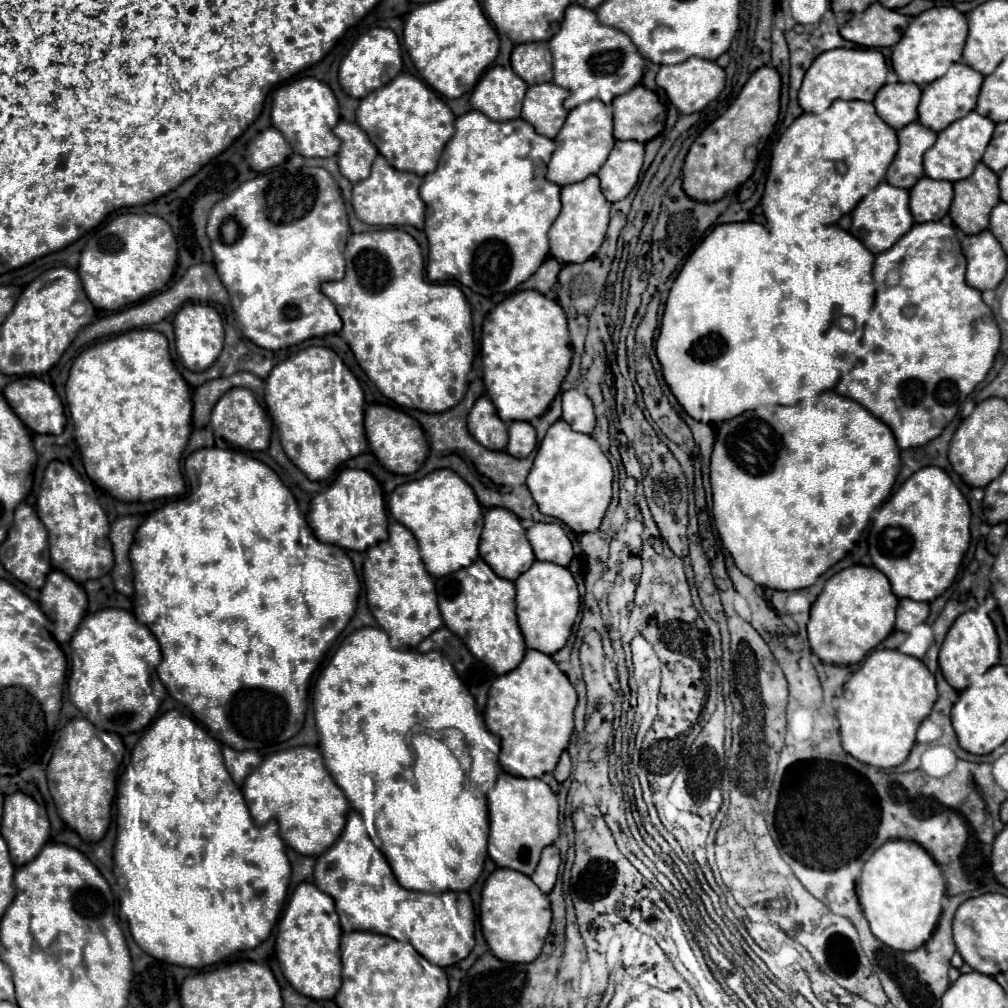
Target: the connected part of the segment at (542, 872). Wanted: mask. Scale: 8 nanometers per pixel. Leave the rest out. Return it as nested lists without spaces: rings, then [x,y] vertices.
[[[550,845],[542,851],[542,859],[540,859],[536,871],[530,875],[542,893],[552,891],[556,877],[558,877],[558,867],[560,867],[560,851],[556,845]]]

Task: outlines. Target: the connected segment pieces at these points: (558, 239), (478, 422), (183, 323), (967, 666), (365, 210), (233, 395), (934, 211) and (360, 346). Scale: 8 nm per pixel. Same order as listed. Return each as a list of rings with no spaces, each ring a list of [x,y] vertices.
[[[596,175],[586,177],[580,183],[562,187],[562,211],[548,231],[549,254],[560,263],[584,263],[588,261],[604,241],[608,229],[610,203],[600,191],[600,181]]]
[[[486,395],[480,397],[472,407],[472,411],[468,415],[468,431],[486,449],[504,451],[508,445],[506,423],[500,421],[500,417],[496,417],[496,407],[492,405],[492,401]]]
[[[188,303],[174,317],[174,333],[176,333],[176,351],[184,367],[190,371],[206,371],[222,351],[224,341],[224,325],[220,313],[210,305]]]
[[[966,611],[962,613],[950,627],[938,655],[938,663],[942,669],[944,679],[948,685],[952,685],[956,691],[962,691],[968,687],[972,675],[982,675],[986,673],[992,665],[998,663],[998,635],[988,619],[988,615],[978,613],[978,611]]]
[[[376,157],[370,177],[356,183],[352,189],[352,207],[356,211],[356,217],[368,225],[378,227],[400,227],[400,225],[412,225],[416,229],[424,227],[424,203],[418,197],[418,189],[422,185],[422,177],[414,173],[400,173],[392,169],[384,157]]]
[[[234,387],[228,393],[224,393],[224,397],[220,397],[220,401],[212,409],[210,426],[213,429],[214,442],[218,448],[238,447],[242,451],[264,451],[264,449],[268,449],[272,421],[266,415],[266,411],[258,405],[258,401],[250,389]]]
[[[922,177],[910,189],[910,209],[916,223],[940,221],[952,203],[952,183]]]
[[[400,229],[352,233],[344,251],[346,275],[342,281],[324,283],[322,293],[336,305],[344,321],[340,335],[380,393],[400,407],[442,413],[454,407],[466,393],[466,375],[472,368],[476,344],[470,305],[464,293],[456,285],[426,281],[422,256],[414,237]]]

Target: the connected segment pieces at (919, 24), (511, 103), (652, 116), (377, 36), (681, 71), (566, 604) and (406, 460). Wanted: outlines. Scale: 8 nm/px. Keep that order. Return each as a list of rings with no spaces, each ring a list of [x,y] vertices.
[[[935,6],[918,17],[910,19],[908,29],[898,45],[892,49],[892,67],[902,83],[932,83],[942,77],[952,63],[962,59],[962,49],[968,37],[966,15],[956,11],[953,6]]]
[[[494,65],[480,77],[470,103],[494,121],[510,121],[520,117],[526,91],[528,85],[510,67]]]
[[[636,85],[636,89],[630,89],[628,93],[616,97],[612,103],[614,107],[614,137],[620,141],[638,141],[638,143],[648,143],[650,139],[658,137],[664,129],[666,121],[666,107],[658,101],[658,95],[644,85]]]
[[[374,27],[368,33],[364,33],[354,47],[348,51],[348,55],[344,57],[338,77],[340,77],[340,85],[342,89],[356,99],[366,97],[368,93],[384,87],[388,81],[392,81],[392,77],[396,77],[402,71],[402,53],[400,53],[400,43],[398,37],[392,29],[382,29],[382,27]]]
[[[690,57],[678,65],[662,65],[656,75],[656,85],[666,91],[672,105],[684,115],[702,111],[708,103],[712,103],[724,89],[724,81],[724,69],[718,63],[702,57]]]
[[[534,561],[532,567],[516,581],[516,615],[528,649],[552,655],[562,649],[572,633],[572,625],[580,611],[580,593],[572,573],[550,561]]]
[[[370,405],[366,409],[364,425],[372,453],[388,471],[398,475],[412,475],[414,471],[420,469],[428,455],[428,439],[414,417],[390,405]]]

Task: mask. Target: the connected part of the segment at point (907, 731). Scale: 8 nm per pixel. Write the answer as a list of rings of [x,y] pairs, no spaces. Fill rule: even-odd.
[[[892,649],[872,651],[844,685],[844,703],[836,713],[844,751],[882,769],[902,765],[916,743],[918,725],[930,715],[936,699],[936,681],[920,659]]]

